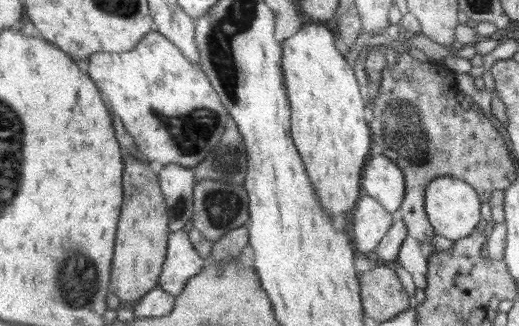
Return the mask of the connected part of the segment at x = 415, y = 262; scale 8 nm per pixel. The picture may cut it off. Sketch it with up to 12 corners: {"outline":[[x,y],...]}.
{"outline":[[407,235],[396,258],[425,288],[428,259],[418,240]]}

